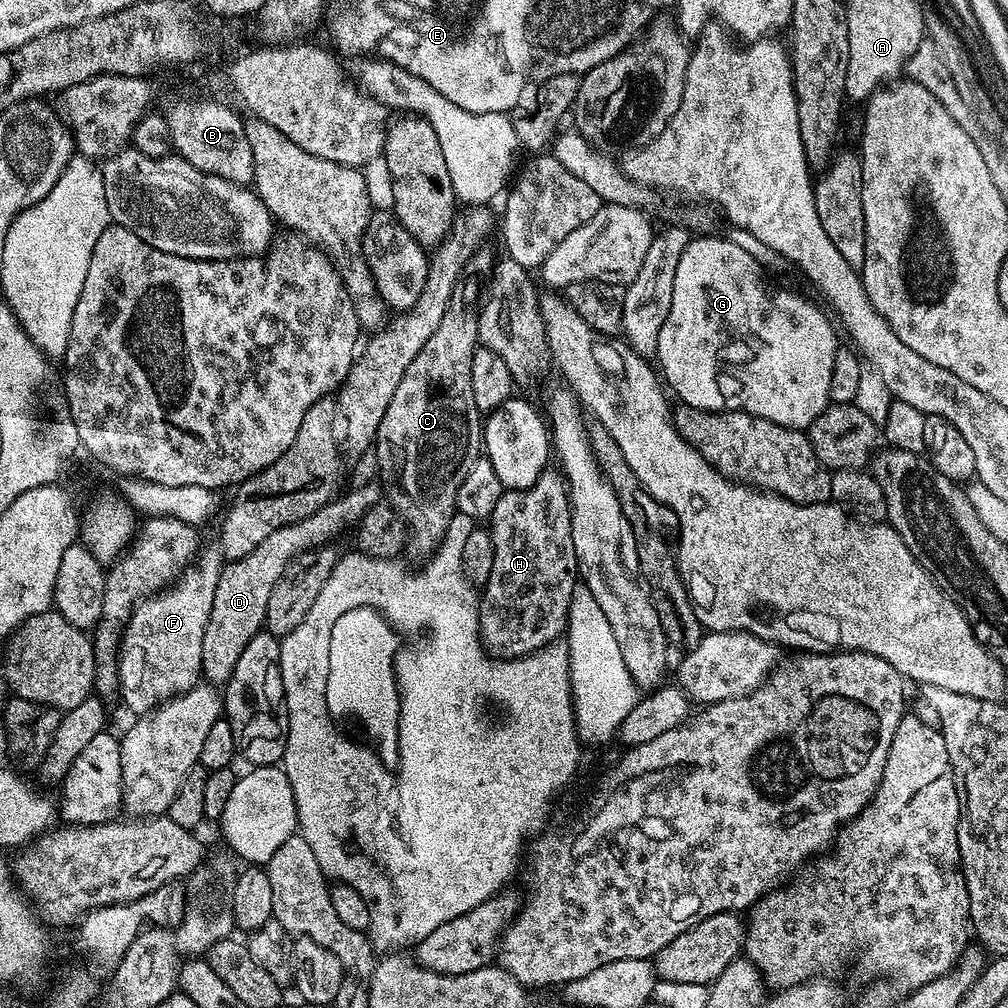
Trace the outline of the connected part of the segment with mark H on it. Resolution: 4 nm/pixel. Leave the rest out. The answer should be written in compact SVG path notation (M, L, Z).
M498 534L492 536L492 549L494 550L494 566L490 570L490 578L482 585L484 597L480 600L480 612L478 608L478 619L480 621L480 642L485 652L493 658L519 658L521 656L529 656L532 652L539 652L542 648L547 648L553 642L565 635L568 626L568 611L570 610L570 598L574 594L578 583L578 569L576 567L576 555L574 554L574 546L570 546L570 554L564 552L562 556L556 556L556 562L548 562L544 560L542 552L550 542L526 542L526 538L512 538L512 534Z

